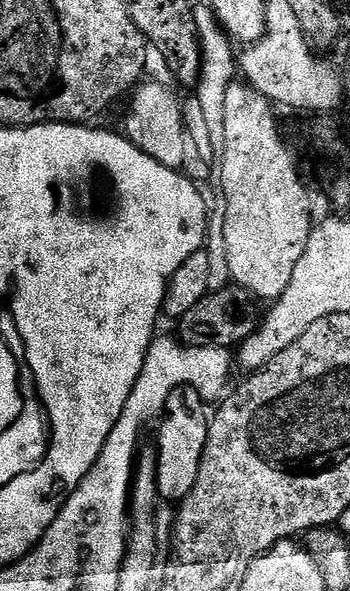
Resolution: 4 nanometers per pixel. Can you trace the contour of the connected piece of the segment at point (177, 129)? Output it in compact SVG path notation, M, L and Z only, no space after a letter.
M144 81L131 92L131 99L132 104L128 107L128 116L124 119L123 134L138 149L142 149L146 157L154 157L158 165L183 168L190 135L188 135L187 125L184 124L184 111L180 108L175 93L160 83Z

